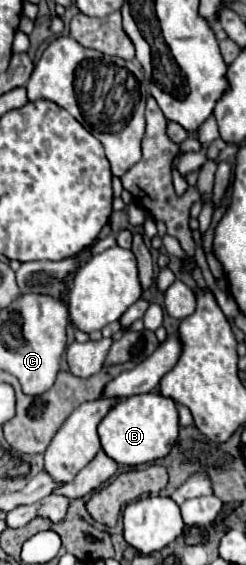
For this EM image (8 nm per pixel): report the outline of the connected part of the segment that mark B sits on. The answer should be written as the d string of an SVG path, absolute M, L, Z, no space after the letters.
M143 393L133 395L117 403L107 417L99 423L99 439L103 451L119 465L137 467L145 463L153 463L157 459L167 457L173 443L177 441L179 421L175 401L161 397L159 393Z

